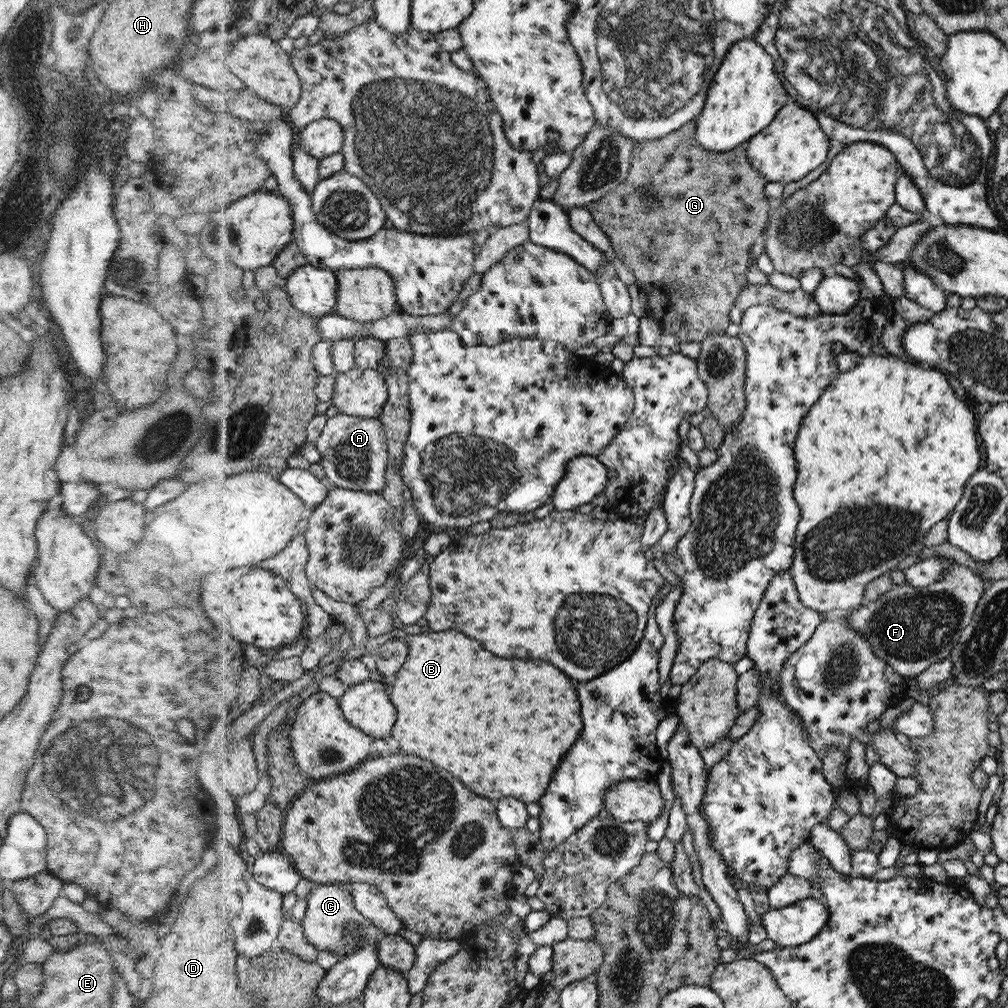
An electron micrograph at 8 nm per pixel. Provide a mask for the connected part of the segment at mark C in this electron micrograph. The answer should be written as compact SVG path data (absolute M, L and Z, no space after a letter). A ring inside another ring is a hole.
M349 883L315 885L308 897L308 912L303 925L309 941L316 944L319 950L330 950L347 957L368 944L380 942L388 934L383 928L376 926L371 918L360 912Z

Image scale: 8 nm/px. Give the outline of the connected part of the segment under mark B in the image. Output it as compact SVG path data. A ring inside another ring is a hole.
M459 630L432 631L418 636L402 634L409 642L408 664L392 685L393 702L400 710L394 736L408 754L422 756L462 778L470 790L484 798L511 796L529 805L538 802L560 764L560 758L574 744L582 730L580 702L568 676L542 660L498 658L482 648L478 640Z

